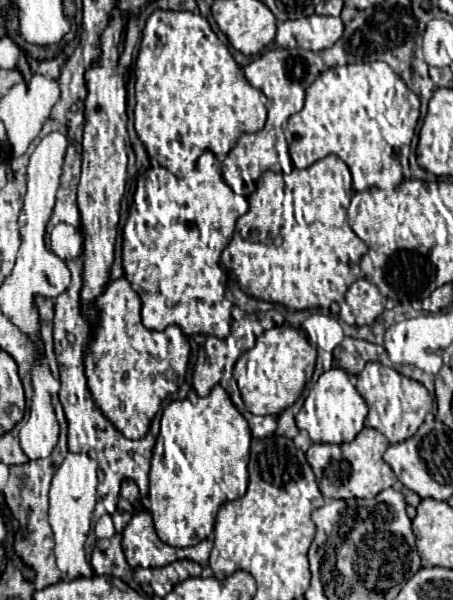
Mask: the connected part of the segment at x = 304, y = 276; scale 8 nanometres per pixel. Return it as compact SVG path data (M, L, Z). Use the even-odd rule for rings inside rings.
M267 111L267 120L263 129L254 134L243 133L237 140L239 141L243 135L253 135L253 145L259 147L263 145L263 141L257 141L257 139L259 135L265 135L267 139L271 137L271 145L269 145L271 151L265 151L263 155L265 157L263 167L266 172L261 173L263 175L257 181L255 193L248 197L249 210L237 220L233 241L223 251L221 261L229 271L235 273L241 291L255 299L279 303L287 307L289 311L305 311L305 309L327 311L331 303L339 303L345 297L349 285L361 277L359 261L367 253L367 245L351 231L347 223L347 207L353 197L349 167L337 155L327 155L315 161L307 169L293 169L289 146L285 138L285 129L290 117L291 113ZM269 153L278 154L280 170L287 174L285 175L286 191L283 174L267 171L267 154Z

